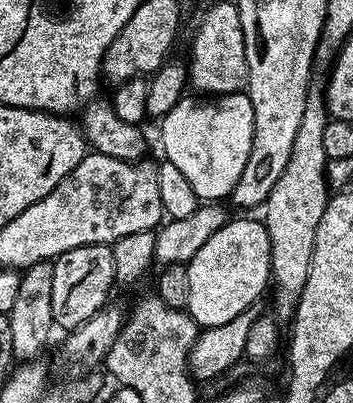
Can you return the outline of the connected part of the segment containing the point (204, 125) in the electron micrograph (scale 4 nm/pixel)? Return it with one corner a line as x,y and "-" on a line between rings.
246,92
211,95
199,100
203,101
195,105
191,95
184,96
173,111
161,118
162,156
189,179
200,202
219,203
230,198
241,179
241,171
245,171
253,147
253,103

